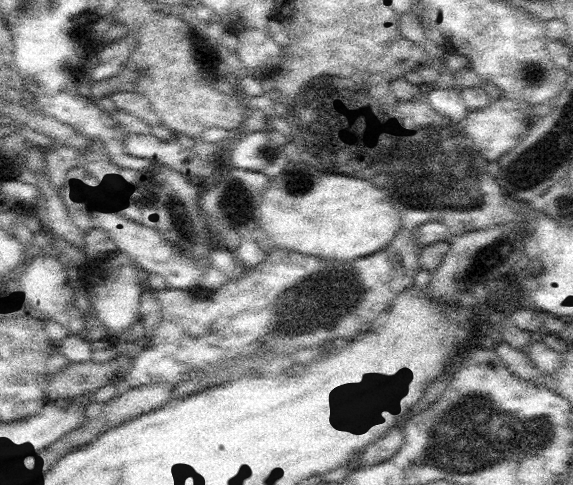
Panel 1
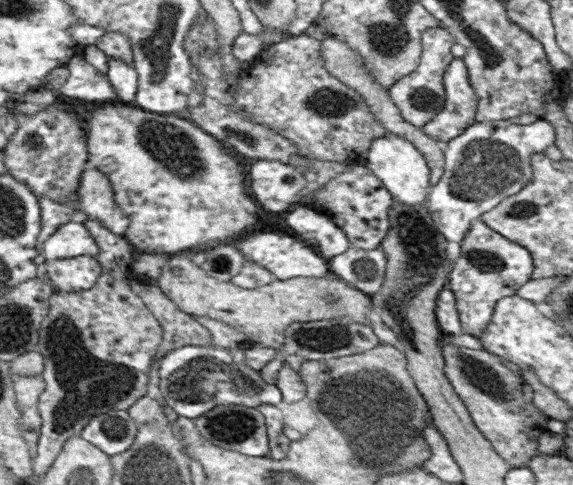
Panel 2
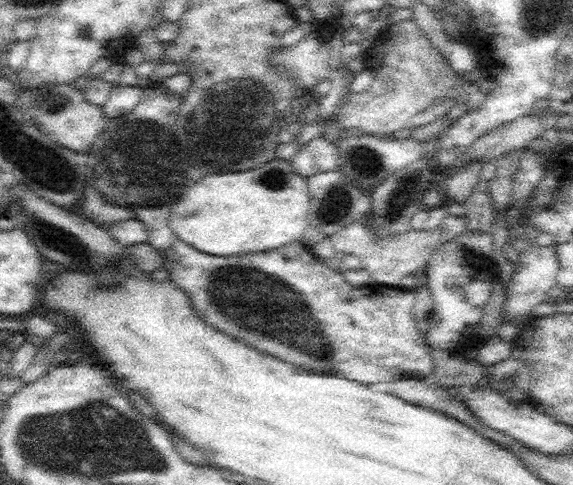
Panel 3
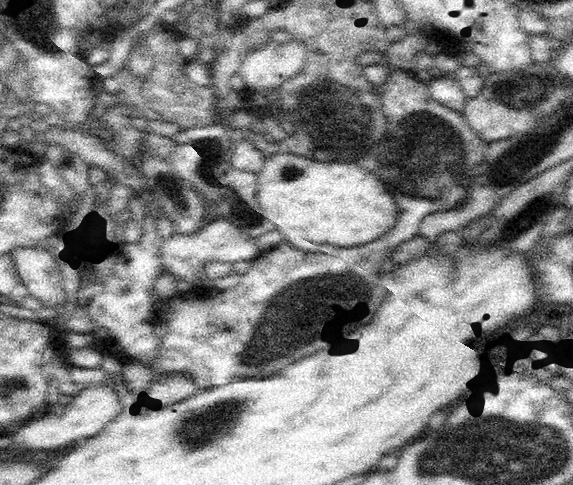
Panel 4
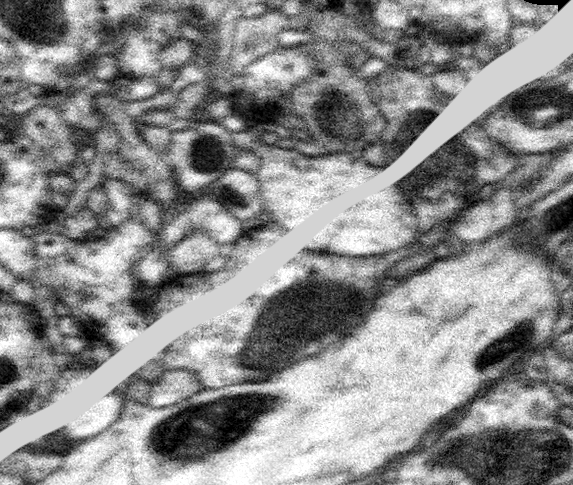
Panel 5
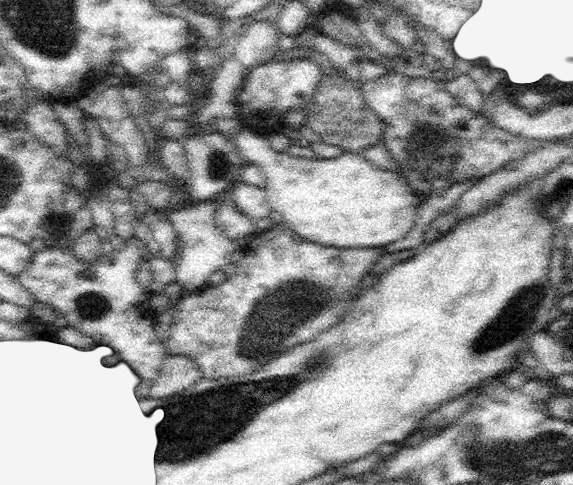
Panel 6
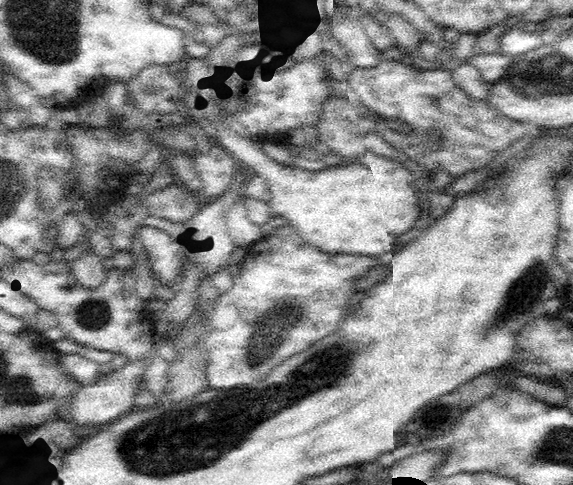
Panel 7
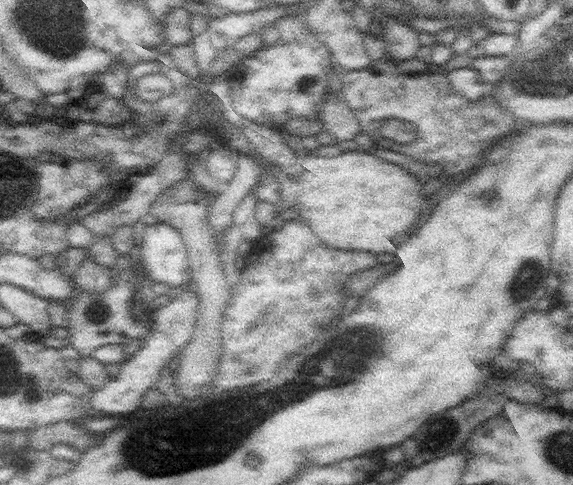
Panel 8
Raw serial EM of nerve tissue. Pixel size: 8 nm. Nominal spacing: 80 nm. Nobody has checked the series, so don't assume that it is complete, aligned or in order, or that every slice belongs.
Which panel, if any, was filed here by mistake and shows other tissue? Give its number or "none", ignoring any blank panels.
2

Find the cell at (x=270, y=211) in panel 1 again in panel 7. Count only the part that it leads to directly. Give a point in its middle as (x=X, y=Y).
(x=349, y=211)

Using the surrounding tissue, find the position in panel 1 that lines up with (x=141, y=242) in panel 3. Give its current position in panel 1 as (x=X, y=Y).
(x=431, y=242)

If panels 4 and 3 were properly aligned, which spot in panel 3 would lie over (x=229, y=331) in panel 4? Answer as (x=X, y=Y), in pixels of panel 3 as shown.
(x=350, y=326)

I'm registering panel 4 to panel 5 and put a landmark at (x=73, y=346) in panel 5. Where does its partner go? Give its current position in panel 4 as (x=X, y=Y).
(x=88, y=362)

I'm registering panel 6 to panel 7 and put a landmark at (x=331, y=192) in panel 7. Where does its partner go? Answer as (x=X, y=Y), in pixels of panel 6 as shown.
(x=330, y=183)

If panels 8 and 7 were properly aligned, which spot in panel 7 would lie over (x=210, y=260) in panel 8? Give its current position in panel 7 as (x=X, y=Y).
(x=205, y=263)

